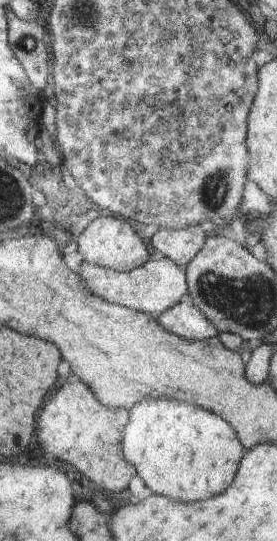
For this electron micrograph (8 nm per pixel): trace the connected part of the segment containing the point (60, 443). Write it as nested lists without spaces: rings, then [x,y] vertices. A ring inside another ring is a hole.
[[[82,381],[62,387],[56,393],[56,399],[50,401],[46,407],[46,415],[38,417],[38,441],[44,443],[48,451],[58,455],[62,461],[76,465],[80,473],[84,473],[89,480],[98,487],[120,493],[130,487],[130,481],[138,476],[134,465],[126,465],[124,457],[124,429],[130,423],[128,411],[110,411],[106,409],[92,393],[88,385]],[[44,427],[44,431],[42,431]]]

